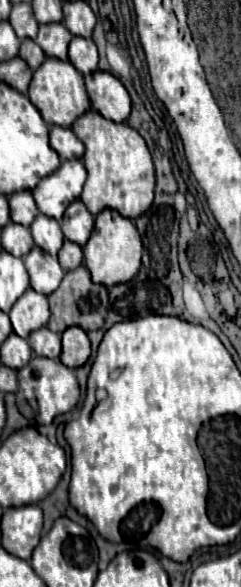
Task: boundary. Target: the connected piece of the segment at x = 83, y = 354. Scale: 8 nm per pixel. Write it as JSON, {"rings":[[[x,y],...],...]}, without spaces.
{"rings":[[[78,326],[66,328],[66,332],[62,334],[60,360],[68,368],[80,368],[88,362],[88,358],[90,358],[90,340],[88,340],[86,332]]]}

